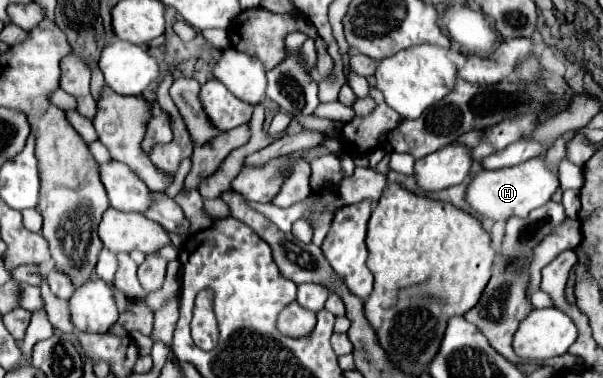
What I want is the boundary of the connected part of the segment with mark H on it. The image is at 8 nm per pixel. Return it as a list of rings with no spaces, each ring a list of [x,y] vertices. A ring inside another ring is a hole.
[[[532,158],[526,160],[518,166],[510,166],[510,168],[502,168],[502,170],[482,170],[478,172],[466,186],[466,202],[472,206],[472,210],[480,216],[486,216],[494,222],[502,220],[506,222],[508,218],[516,216],[528,216],[534,208],[544,206],[552,194],[556,192],[556,188],[560,186],[560,180],[556,174],[552,174],[546,164],[544,158]]]

